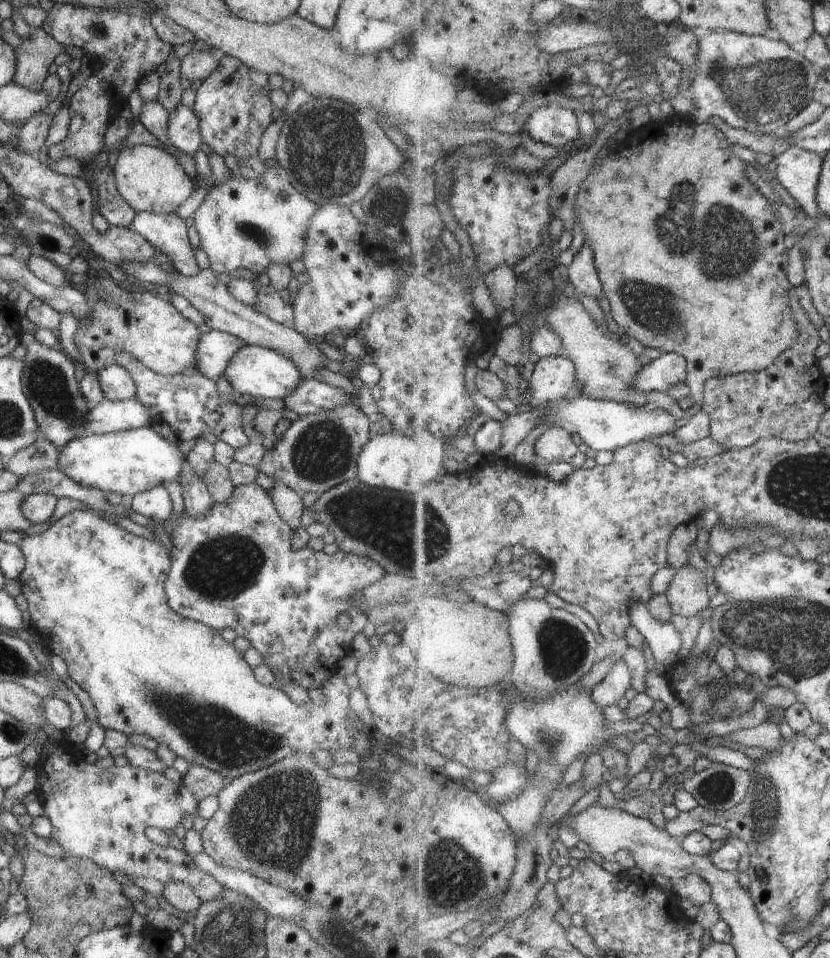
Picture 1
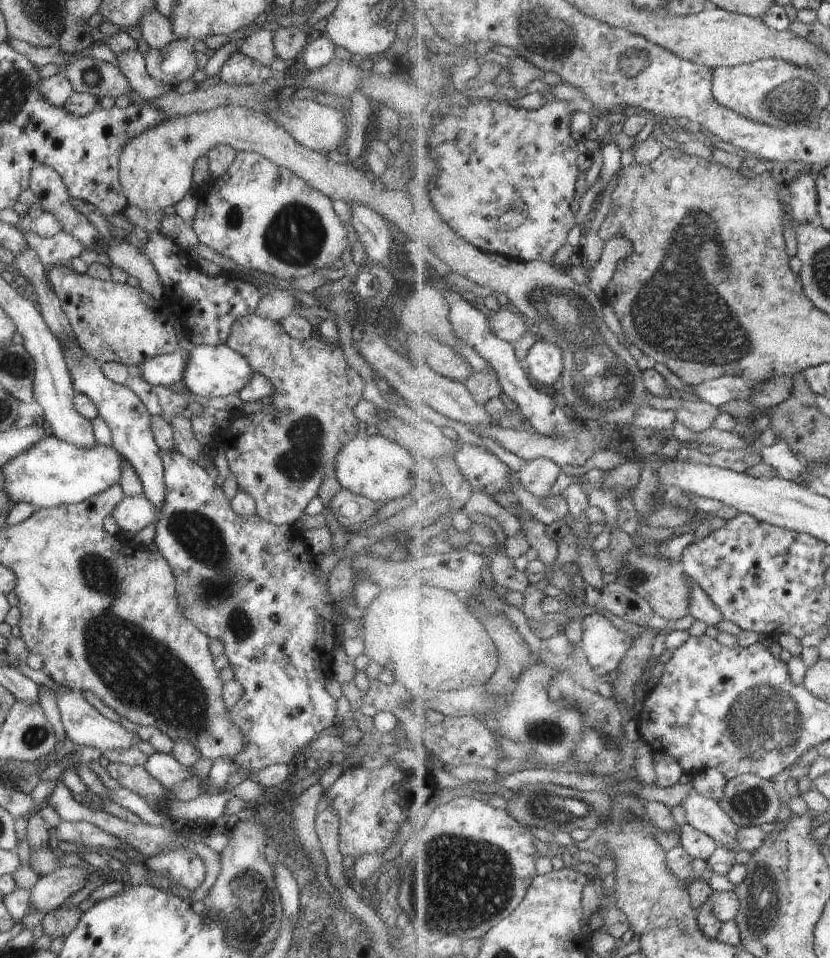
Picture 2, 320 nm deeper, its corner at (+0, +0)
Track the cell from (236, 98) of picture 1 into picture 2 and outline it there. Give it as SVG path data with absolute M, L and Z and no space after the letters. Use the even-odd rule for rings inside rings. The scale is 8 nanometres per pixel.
M240 52L233 53L217 74L225 85L253 85L269 81L274 74L269 67Z

